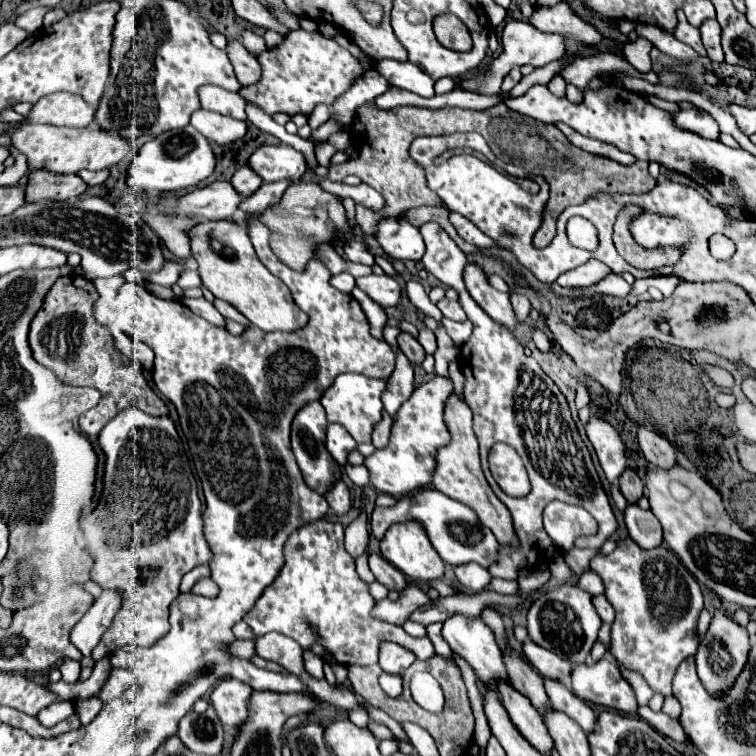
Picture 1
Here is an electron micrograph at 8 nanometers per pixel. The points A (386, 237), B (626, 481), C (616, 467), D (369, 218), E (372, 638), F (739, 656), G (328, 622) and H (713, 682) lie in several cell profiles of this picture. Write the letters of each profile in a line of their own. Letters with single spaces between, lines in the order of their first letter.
A
B
C
D
E G
F H

